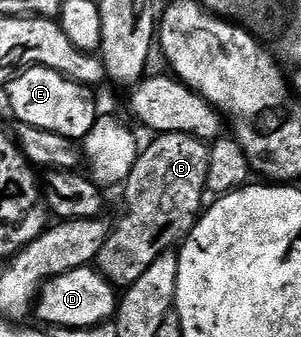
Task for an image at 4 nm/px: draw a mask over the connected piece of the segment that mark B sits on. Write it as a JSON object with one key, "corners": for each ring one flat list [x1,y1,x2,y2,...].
{"corners":[[156,134,153,139,148,147,145,145,141,149,134,164,134,172,130,172,127,182,123,183,122,191,124,190,124,202,128,205,128,214,122,215,120,223,111,227,106,244,95,260,100,273,117,288,134,285,138,276,142,276,142,272,146,272,146,268,150,268,154,260,175,251,196,227,196,220,205,205,209,147,192,134]]}

